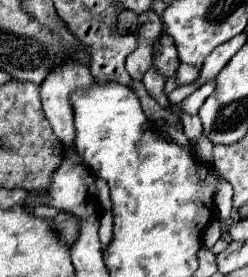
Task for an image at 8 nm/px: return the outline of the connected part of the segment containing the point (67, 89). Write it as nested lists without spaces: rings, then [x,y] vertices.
[[[66,61],[60,69],[52,71],[46,77],[46,83],[42,83],[42,91],[40,91],[42,109],[52,125],[54,135],[66,147],[70,147],[76,139],[70,95],[78,89],[88,89],[92,85],[94,85],[94,77],[90,69],[74,61]]]

